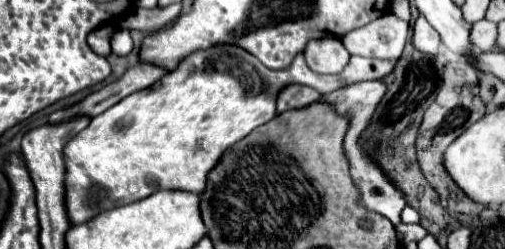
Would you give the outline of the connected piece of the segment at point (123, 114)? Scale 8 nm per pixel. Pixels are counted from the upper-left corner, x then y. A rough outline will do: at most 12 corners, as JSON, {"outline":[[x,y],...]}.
{"outline":[[238,45],[192,53],[64,145],[72,225],[202,193],[290,83]]}

